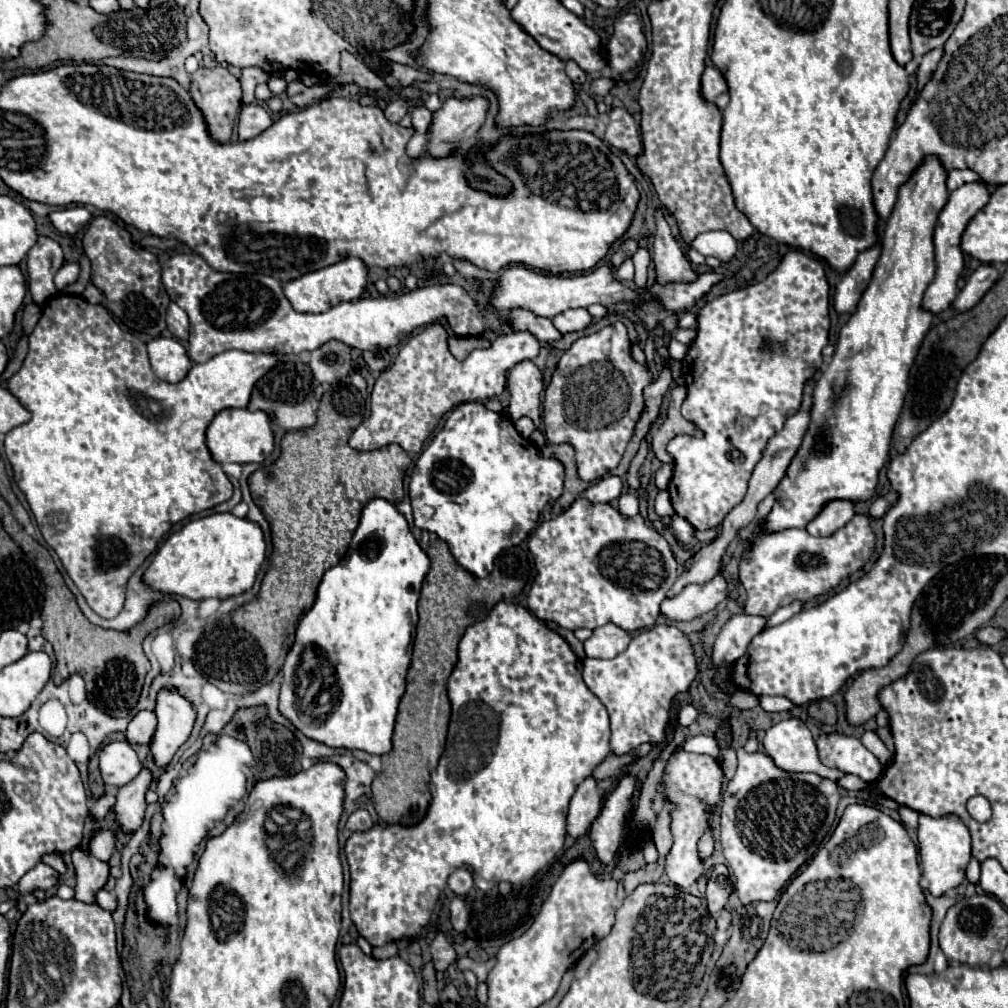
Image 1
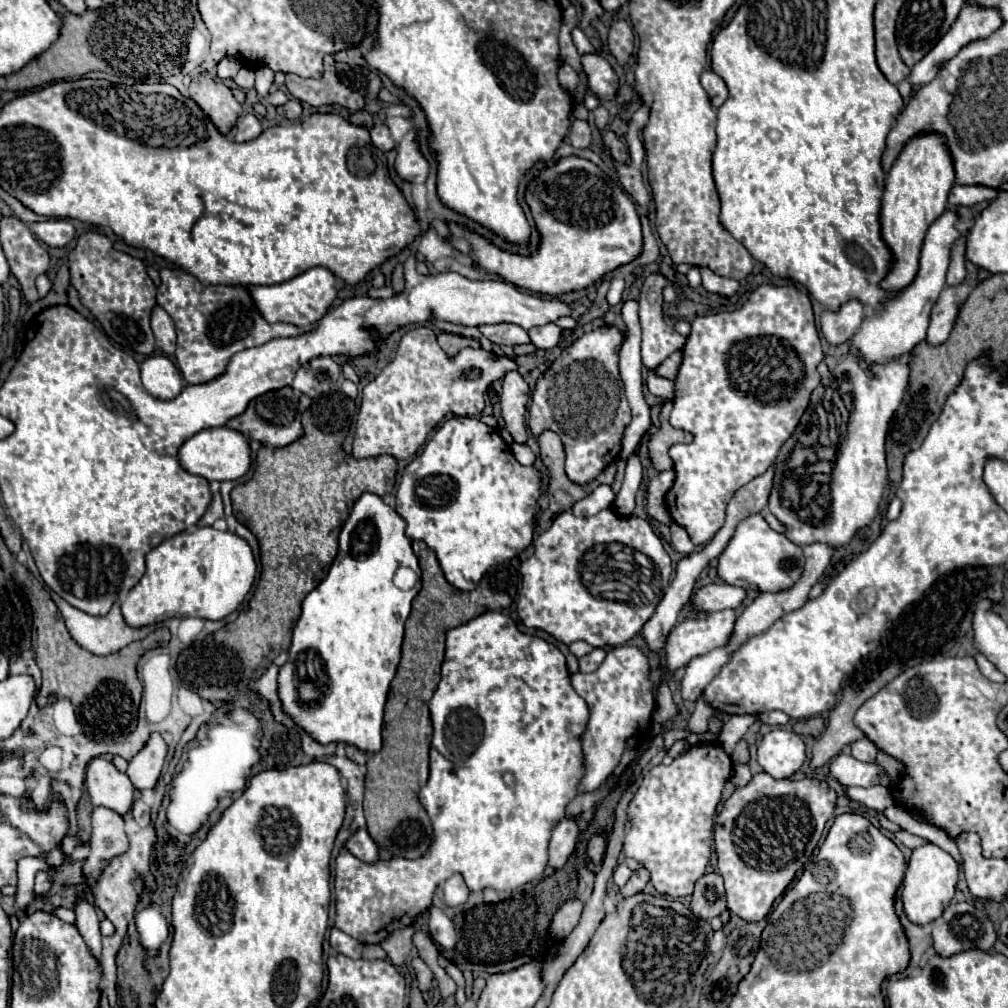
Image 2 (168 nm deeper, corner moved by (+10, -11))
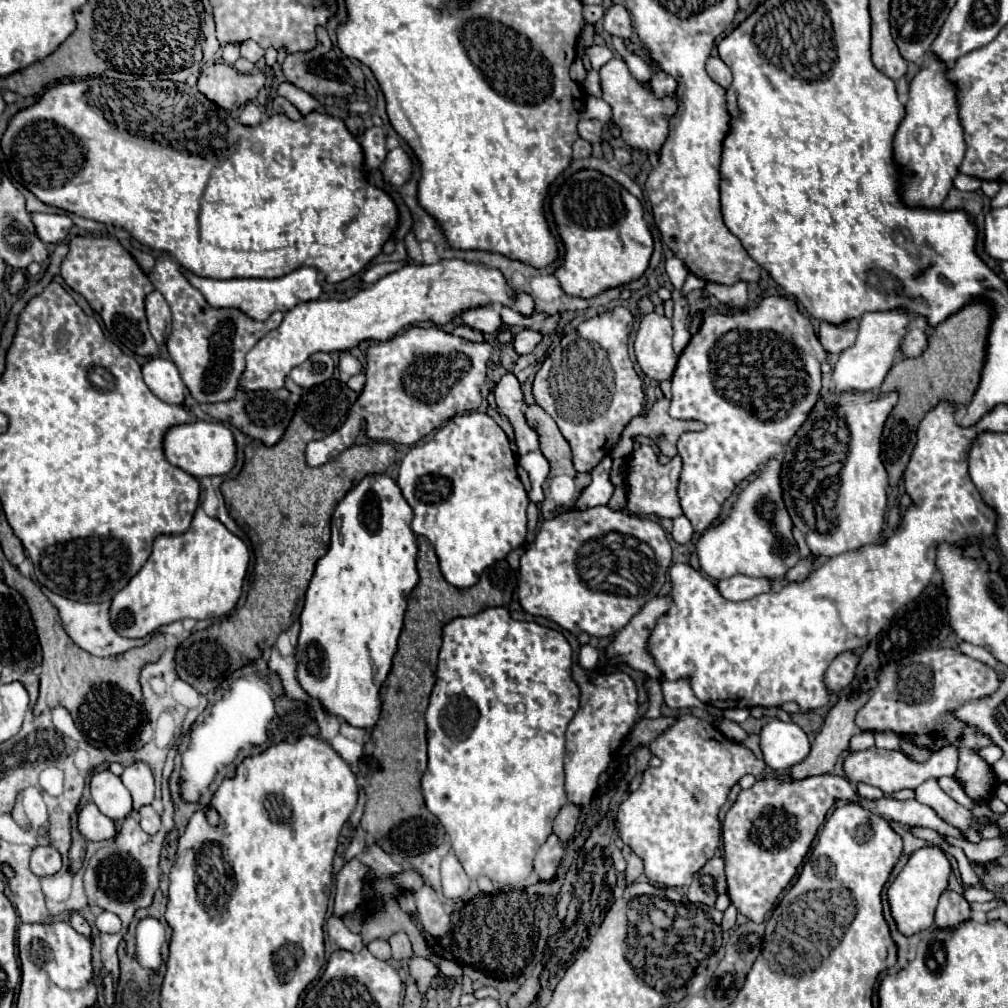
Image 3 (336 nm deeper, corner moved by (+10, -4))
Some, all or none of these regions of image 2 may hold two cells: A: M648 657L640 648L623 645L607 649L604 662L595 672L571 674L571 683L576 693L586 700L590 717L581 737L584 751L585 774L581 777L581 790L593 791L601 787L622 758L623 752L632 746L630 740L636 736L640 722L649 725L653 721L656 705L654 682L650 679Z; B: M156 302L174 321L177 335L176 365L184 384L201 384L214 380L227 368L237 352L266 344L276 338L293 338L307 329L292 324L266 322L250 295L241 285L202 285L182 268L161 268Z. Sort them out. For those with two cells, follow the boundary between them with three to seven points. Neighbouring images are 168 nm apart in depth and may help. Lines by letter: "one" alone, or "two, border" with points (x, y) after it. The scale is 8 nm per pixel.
A: one
B: one

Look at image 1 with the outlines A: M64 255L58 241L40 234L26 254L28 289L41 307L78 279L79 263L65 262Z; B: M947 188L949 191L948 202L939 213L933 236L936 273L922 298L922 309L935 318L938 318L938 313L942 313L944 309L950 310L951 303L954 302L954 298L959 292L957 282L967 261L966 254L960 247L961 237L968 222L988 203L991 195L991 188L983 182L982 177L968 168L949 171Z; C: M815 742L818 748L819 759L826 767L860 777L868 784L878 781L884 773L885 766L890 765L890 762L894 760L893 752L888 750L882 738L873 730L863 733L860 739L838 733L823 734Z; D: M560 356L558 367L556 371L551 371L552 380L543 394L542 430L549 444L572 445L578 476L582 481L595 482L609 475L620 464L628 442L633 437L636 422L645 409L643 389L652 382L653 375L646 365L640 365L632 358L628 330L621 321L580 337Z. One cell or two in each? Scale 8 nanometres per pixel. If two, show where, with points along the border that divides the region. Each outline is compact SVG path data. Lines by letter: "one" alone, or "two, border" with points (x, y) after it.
A: two, border (65, 262), (53, 277), (53, 285), (59, 292)
B: two, border (982, 182), (965, 182), (949, 192)
C: two, border (861, 738), (860, 741), (885, 765)
D: one

